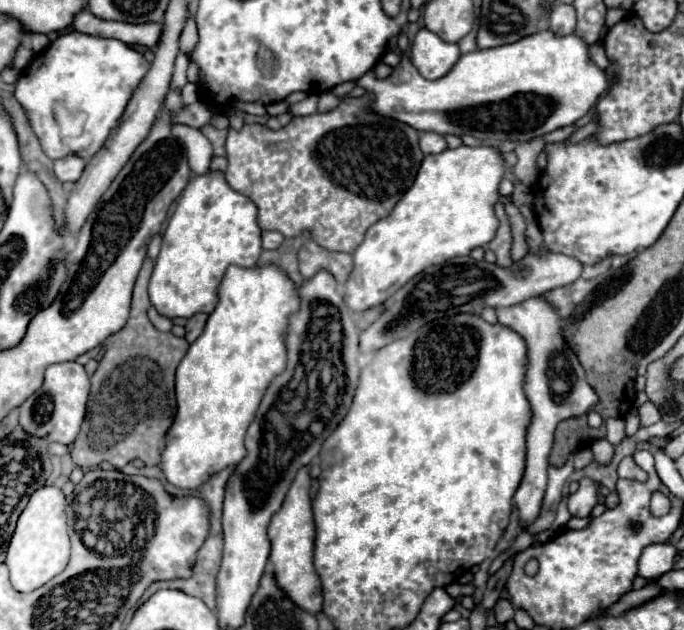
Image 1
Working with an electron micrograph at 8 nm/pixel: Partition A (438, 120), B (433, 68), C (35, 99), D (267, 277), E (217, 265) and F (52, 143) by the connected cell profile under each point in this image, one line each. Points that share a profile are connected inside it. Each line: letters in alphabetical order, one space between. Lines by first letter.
A
B
C F
D
E

